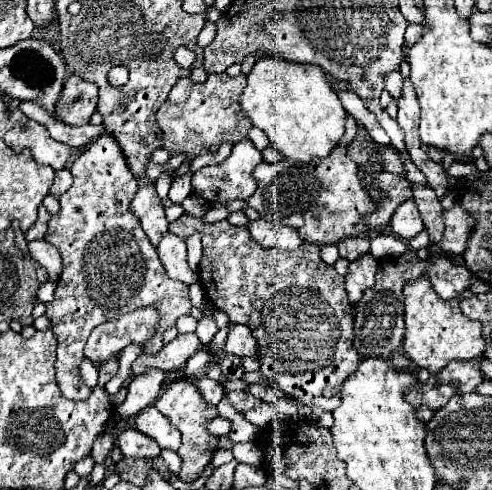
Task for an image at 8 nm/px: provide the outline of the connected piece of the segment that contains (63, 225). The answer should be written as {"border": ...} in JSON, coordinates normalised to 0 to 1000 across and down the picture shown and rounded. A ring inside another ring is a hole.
{"border":[[[226,278],[193,282],[177,298],[177,306],[148,331],[144,355],[148,355],[148,380],[132,396],[124,396],[120,404],[124,429],[120,437],[104,441],[100,469],[91,482],[91,494],[112,502],[128,527],[128,551],[116,571],[112,604],[108,616],[96,620],[91,645],[104,653],[104,673],[116,686],[116,739],[112,739],[116,784],[132,812],[173,816],[187,794],[165,771],[165,739],[173,731],[169,706],[193,665],[246,645],[246,637],[266,637],[270,629],[287,629],[287,624],[311,624],[327,633],[327,661],[319,669],[319,682],[295,702],[295,714],[315,722],[331,706],[331,678],[343,673],[364,645],[384,641],[388,612],[384,612],[384,584],[339,563],[315,514],[315,502],[307,498],[303,482],[295,482],[283,449],[262,433],[262,408],[278,388],[278,367],[262,359],[254,318],[246,318],[238,290]]]}

